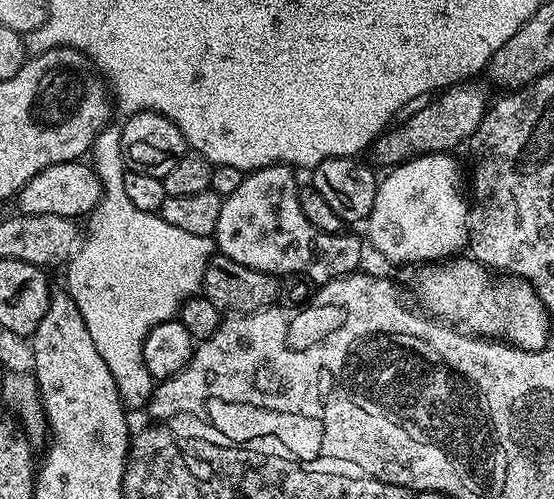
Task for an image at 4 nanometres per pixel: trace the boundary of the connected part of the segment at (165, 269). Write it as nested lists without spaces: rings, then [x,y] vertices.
[[[118,131],[100,132],[91,146],[89,156],[93,161],[97,178],[103,183],[103,196],[86,217],[85,239],[66,265],[65,291],[71,295],[73,302],[77,302],[77,310],[81,310],[81,318],[85,318],[85,330],[89,330],[93,346],[97,346],[97,354],[105,358],[105,366],[109,366],[113,374],[124,405],[128,409],[142,409],[151,398],[153,389],[153,381],[143,357],[145,338],[149,330],[153,330],[153,326],[176,319],[180,306],[190,296],[200,295],[205,278],[205,266],[211,257],[216,255],[217,249],[212,237],[194,236],[185,230],[177,230],[177,226],[169,226],[169,222],[165,222],[158,214],[137,210],[137,206],[129,202],[129,197],[125,194],[125,165]]]

